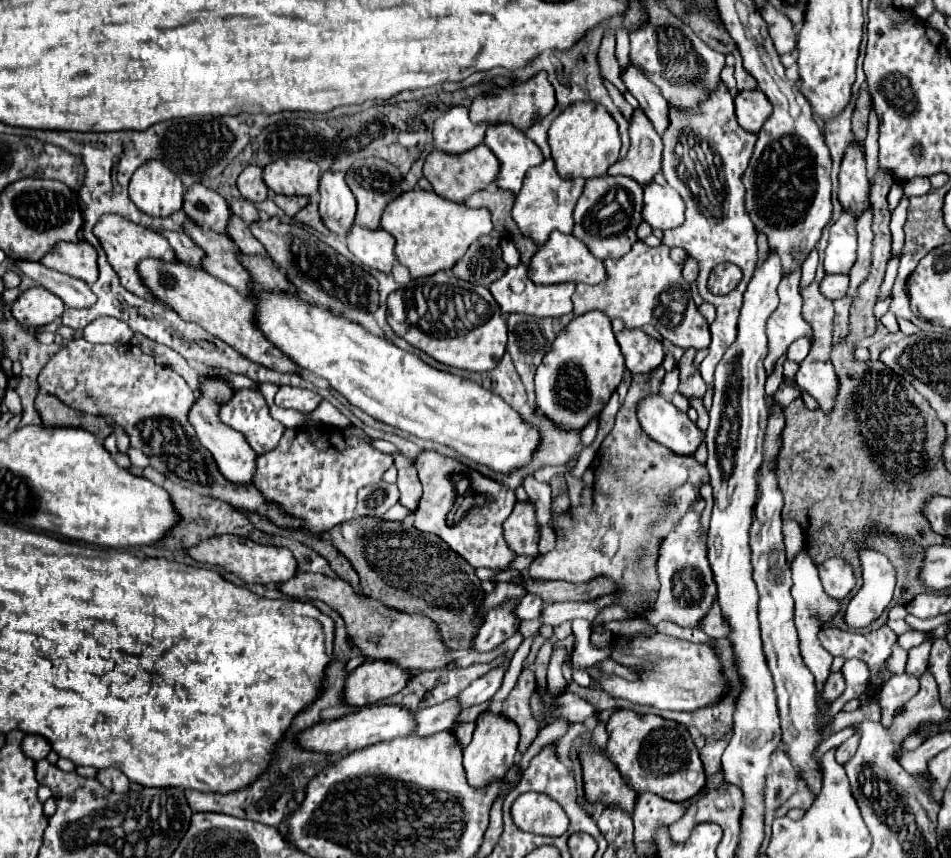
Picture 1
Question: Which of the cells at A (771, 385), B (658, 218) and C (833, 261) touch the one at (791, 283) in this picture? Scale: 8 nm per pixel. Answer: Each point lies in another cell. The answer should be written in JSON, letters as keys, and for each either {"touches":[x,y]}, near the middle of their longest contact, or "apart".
{"A":{"touches":[775,363]},"B":"apart","C":"apart"}

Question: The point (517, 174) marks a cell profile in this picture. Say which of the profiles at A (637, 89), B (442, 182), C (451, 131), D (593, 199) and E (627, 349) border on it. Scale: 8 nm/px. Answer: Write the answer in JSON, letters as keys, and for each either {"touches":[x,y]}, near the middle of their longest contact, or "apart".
{"A":"apart","B":{"touches":[495,157]},"C":{"touches":[485,133]},"D":"apart","E":"apart"}

